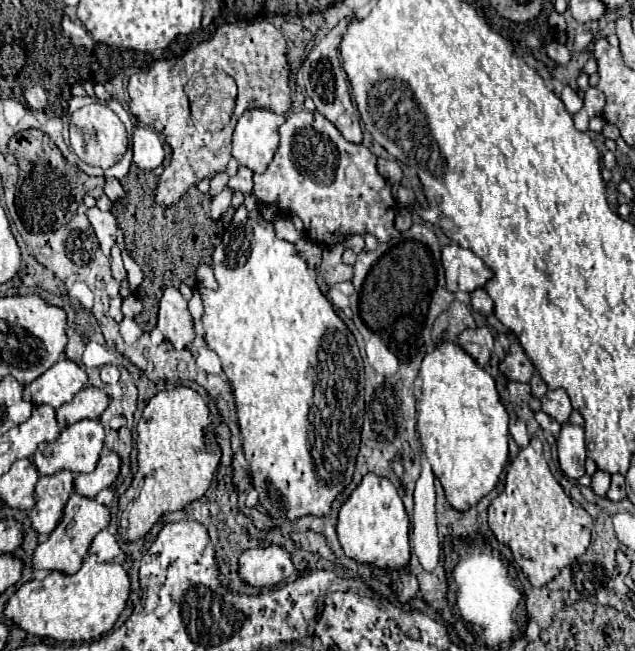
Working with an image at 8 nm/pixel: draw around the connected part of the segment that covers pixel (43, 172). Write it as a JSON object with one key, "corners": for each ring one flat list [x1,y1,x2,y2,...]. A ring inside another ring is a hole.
{"corners":[[25,129,11,137,9,151,15,153,19,163,19,183,15,193,17,213,21,211,21,221,27,231,51,231,59,229,69,221,77,205,85,195,85,173,77,173,77,167,71,167,53,139,39,129]]}

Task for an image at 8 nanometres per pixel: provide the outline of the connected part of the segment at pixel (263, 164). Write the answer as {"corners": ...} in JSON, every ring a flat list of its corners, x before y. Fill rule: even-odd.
{"corners":[[251,107,247,109,239,121,237,121,237,127,233,131,233,157,249,167,251,171,255,173,263,173,267,169,267,165,271,163,277,147,279,147,279,127,283,125,285,121,285,115,277,115,277,113,271,113,269,109,263,109,263,107]]}

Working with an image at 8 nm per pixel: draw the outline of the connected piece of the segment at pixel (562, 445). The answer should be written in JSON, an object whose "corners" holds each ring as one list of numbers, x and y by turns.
{"corners":[[569,421,563,423,561,433,557,437,557,449,559,449,561,471,571,479,583,477,585,475,585,459,587,459,583,427,573,425]]}

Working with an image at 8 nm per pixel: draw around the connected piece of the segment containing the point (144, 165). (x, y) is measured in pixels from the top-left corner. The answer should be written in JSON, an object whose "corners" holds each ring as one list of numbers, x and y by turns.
{"corners":[[139,123,133,131,133,163,141,169,155,169,163,163,165,151,155,129]]}

